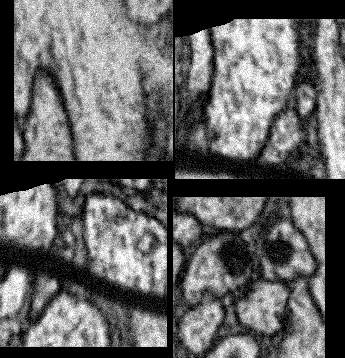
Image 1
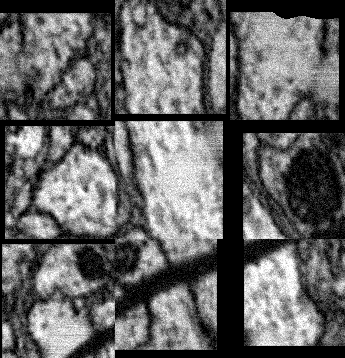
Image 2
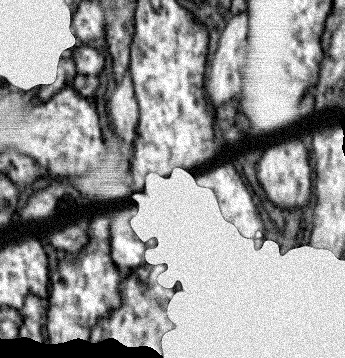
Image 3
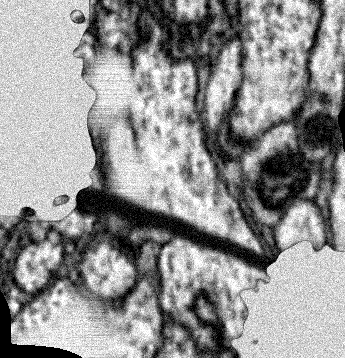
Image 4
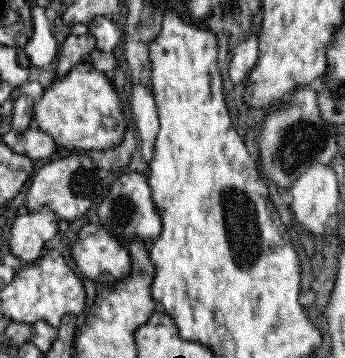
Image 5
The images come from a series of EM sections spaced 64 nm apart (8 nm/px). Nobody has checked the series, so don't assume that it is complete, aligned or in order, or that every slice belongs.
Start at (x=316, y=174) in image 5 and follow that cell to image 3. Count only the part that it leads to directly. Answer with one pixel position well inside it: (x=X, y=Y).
(x=285, y=173)

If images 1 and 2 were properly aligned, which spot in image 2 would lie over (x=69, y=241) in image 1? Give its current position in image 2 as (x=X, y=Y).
(x=105, y=49)

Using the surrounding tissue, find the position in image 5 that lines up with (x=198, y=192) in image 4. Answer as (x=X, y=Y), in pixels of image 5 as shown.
(x=217, y=143)

